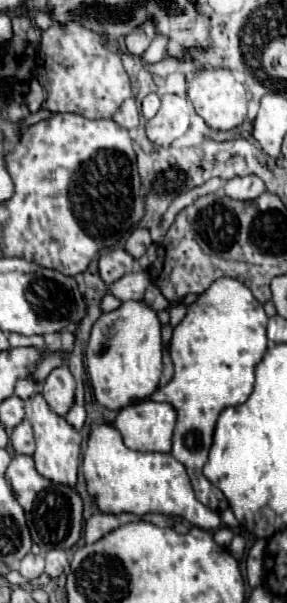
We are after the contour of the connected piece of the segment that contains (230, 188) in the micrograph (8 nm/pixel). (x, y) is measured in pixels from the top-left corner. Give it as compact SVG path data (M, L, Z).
M235 176L223 188L223 192L233 200L255 200L265 190L265 182L259 176Z

